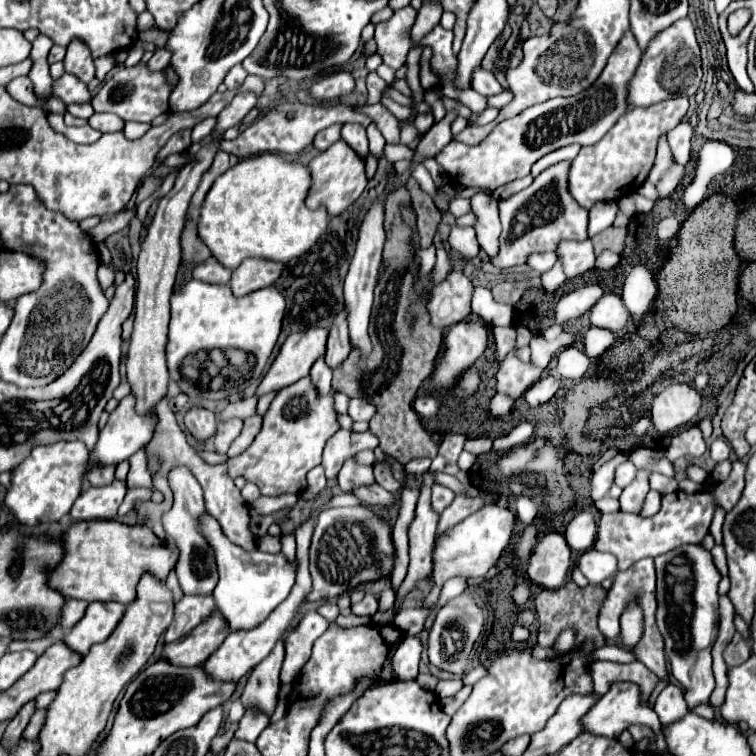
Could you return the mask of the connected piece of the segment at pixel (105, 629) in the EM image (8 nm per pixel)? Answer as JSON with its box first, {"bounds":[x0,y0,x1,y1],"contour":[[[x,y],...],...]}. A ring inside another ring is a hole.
{"bounds":[64,602,124,656],"contour":[[[118,602],[88,604],[84,618],[64,636],[64,644],[68,644],[70,650],[86,656],[92,644],[104,642],[112,634],[122,614],[124,614],[124,604]]]}

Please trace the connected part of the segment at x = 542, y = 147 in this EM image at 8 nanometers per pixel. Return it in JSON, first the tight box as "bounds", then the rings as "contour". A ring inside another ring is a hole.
{"bounds":[436,32,642,194],"contour":[[[624,32],[604,72],[588,90],[572,98],[552,98],[548,102],[526,108],[518,116],[500,122],[478,146],[450,142],[436,156],[436,162],[444,168],[452,182],[458,182],[464,188],[482,188],[484,194],[492,194],[498,186],[528,176],[534,162],[556,148],[568,144],[596,144],[612,128],[612,124],[616,124],[616,120],[628,112],[628,106],[624,106],[624,84],[628,84],[632,78],[640,56],[642,50],[636,38],[632,32]]]}

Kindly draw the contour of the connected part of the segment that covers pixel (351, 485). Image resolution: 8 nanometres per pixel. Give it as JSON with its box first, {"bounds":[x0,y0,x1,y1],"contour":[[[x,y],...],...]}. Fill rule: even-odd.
{"bounds":[338,456,376,494],"contour":[[[355,456],[344,463],[344,468],[338,474],[338,486],[346,494],[350,494],[352,490],[362,488],[362,486],[372,486],[374,482],[376,480],[374,480],[372,466],[357,464]]]}

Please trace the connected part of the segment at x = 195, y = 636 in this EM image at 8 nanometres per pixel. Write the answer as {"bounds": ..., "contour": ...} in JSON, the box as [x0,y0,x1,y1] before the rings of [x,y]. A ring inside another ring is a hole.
{"bounds":[162,610,228,668],"contour":[[[214,610],[212,616],[200,624],[200,628],[194,628],[194,632],[176,642],[164,644],[162,656],[164,660],[182,668],[200,666],[224,642],[228,634],[228,624],[224,624],[224,620],[220,620],[220,612]]]}

